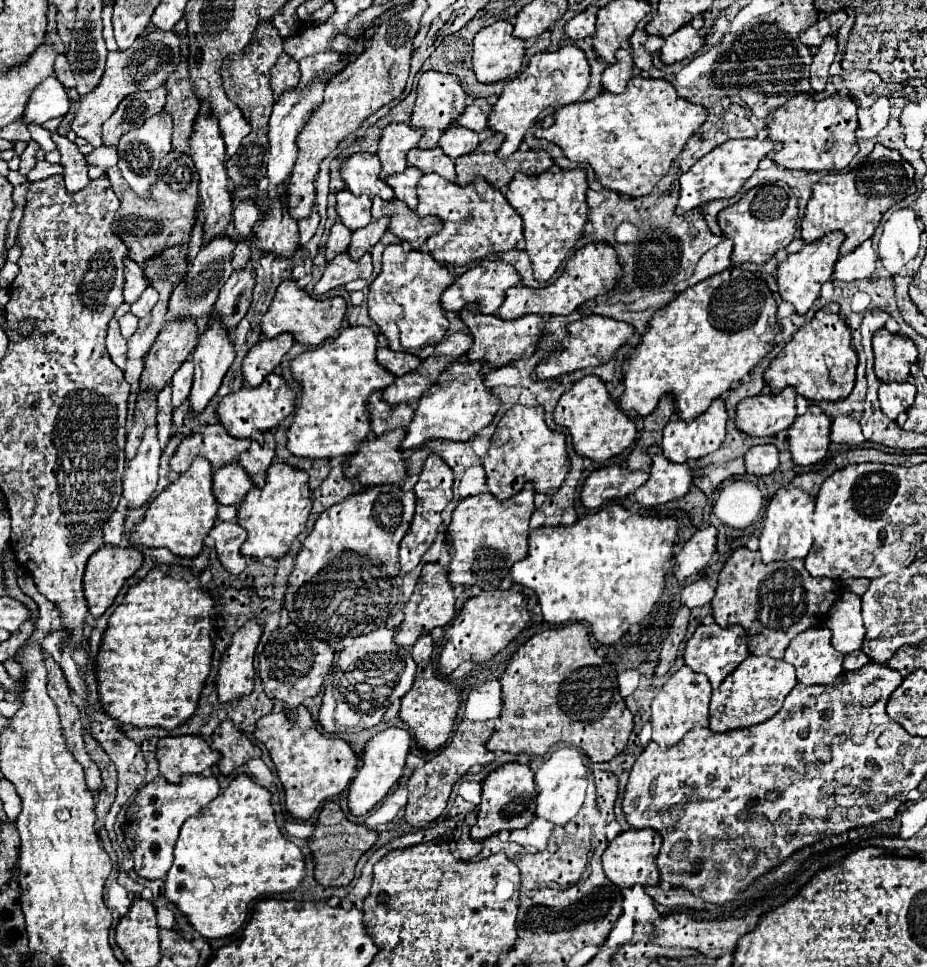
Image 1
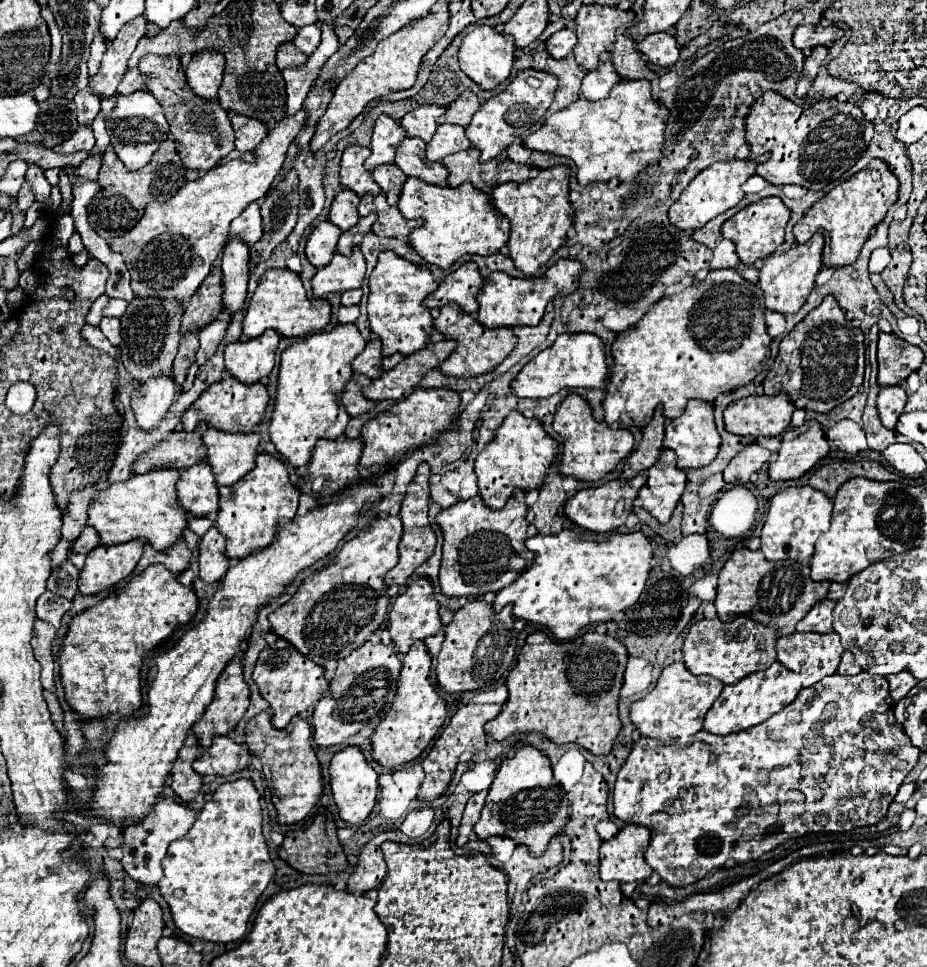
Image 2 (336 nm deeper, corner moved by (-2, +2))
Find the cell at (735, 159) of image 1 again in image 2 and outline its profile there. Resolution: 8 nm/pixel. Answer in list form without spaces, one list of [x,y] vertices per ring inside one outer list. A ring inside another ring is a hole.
[[[726,160],[720,164],[712,164],[710,168],[702,170],[682,192],[678,202],[670,208],[668,218],[674,226],[678,226],[684,232],[694,232],[702,228],[708,220],[716,218],[718,214],[734,208],[742,198],[744,198],[744,182],[754,176],[756,162],[752,160]]]

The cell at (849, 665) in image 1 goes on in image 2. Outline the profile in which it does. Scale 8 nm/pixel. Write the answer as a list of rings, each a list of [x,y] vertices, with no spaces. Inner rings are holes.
[[[844,652],[842,654],[842,660],[840,660],[840,666],[838,666],[838,674],[844,674],[844,676],[856,676],[860,670],[860,666],[856,664],[856,660],[852,658],[852,652]]]

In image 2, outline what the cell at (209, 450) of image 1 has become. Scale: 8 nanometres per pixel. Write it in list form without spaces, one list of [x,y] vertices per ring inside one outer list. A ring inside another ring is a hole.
[[[198,430],[194,432],[170,432],[160,446],[154,446],[152,450],[140,454],[136,458],[136,466],[132,466],[134,474],[144,474],[158,468],[190,468],[198,462],[206,460],[206,448],[202,444],[202,434]]]

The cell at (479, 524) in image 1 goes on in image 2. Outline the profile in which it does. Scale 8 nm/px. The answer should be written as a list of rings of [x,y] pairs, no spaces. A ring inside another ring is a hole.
[[[514,490],[502,510],[490,510],[480,496],[458,500],[436,516],[444,534],[444,556],[440,564],[440,590],[444,596],[480,596],[498,592],[512,584],[532,564],[534,554],[526,550],[526,502],[524,492]]]

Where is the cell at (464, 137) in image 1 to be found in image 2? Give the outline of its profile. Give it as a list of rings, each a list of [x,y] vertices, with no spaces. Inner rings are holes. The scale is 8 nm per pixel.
[[[440,124],[432,140],[426,144],[426,158],[430,162],[436,162],[448,154],[468,150],[468,148],[470,148],[470,142],[464,134],[464,128],[456,124]]]

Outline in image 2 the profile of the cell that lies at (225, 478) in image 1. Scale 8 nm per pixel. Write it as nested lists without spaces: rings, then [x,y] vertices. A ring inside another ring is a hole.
[[[198,462],[192,468],[180,472],[180,480],[176,484],[176,496],[180,498],[180,506],[188,510],[192,516],[206,516],[218,512],[218,486],[212,476],[212,468],[206,462]]]

